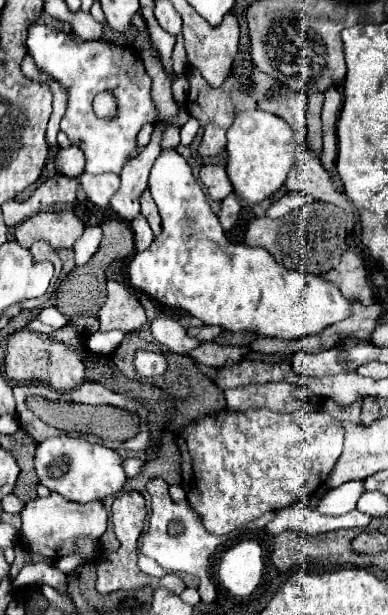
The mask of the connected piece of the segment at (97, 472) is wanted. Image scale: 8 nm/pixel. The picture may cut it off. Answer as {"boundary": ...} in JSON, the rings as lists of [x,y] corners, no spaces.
{"boundary":[[[68,434],[40,442],[34,456],[34,468],[40,484],[44,484],[52,492],[58,492],[66,500],[82,504],[114,496],[122,490],[126,482],[122,458],[118,456],[116,450],[104,444],[90,444],[80,436],[68,436]]]}

